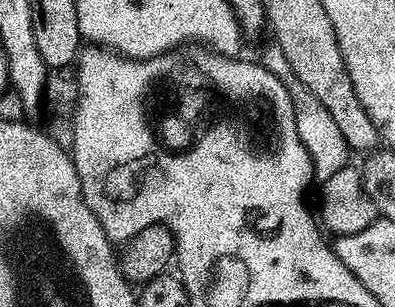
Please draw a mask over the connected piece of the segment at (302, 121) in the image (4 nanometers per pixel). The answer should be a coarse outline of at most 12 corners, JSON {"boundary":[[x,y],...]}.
{"boundary":[[268,42],[260,64],[288,89],[296,130],[321,181],[351,150],[323,103]]}

